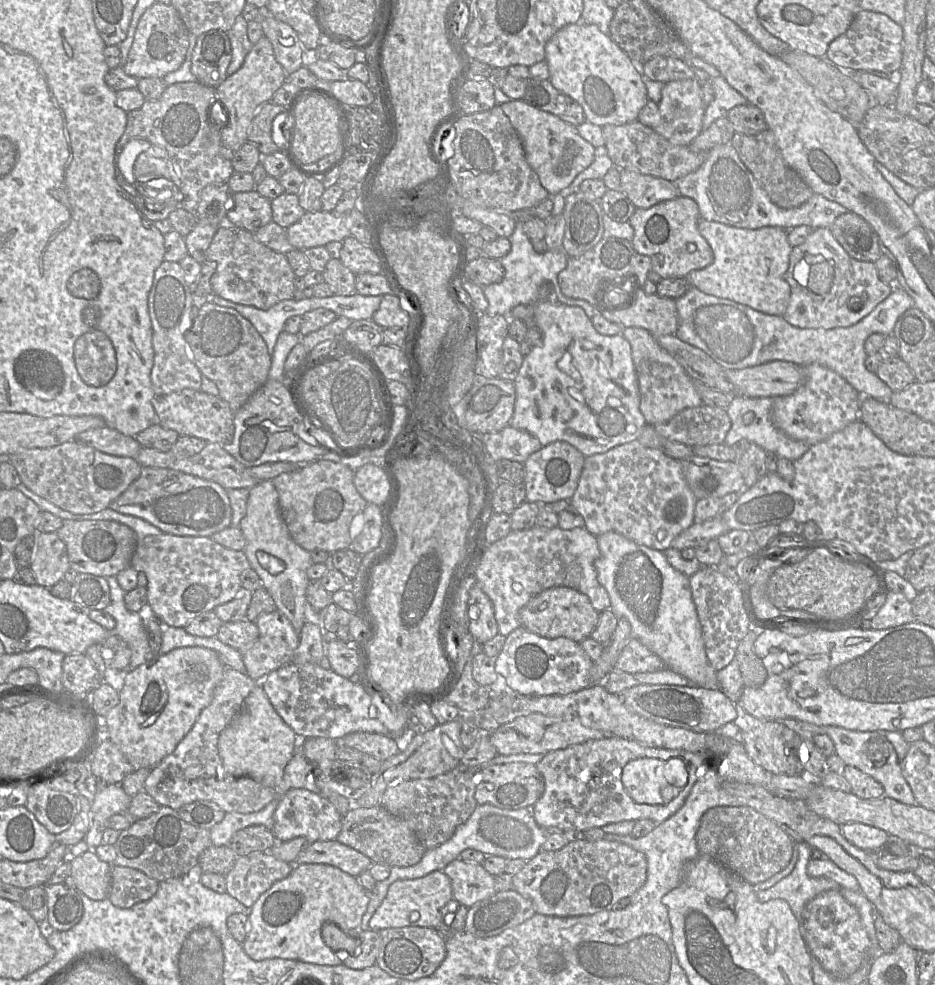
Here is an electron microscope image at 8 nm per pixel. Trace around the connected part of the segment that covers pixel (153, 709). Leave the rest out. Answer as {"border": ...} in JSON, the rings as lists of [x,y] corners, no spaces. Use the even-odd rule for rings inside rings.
{"border":[[[183,647],[154,659],[130,671],[120,691],[120,702],[106,715],[109,739],[118,746],[135,770],[153,768],[171,754],[191,730],[201,712],[211,703],[214,690],[223,677],[225,664],[217,652],[203,647]]]}

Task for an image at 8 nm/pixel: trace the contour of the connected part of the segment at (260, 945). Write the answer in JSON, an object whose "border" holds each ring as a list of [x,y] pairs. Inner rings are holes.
{"border":[[[323,863],[295,864],[291,873],[276,881],[260,895],[248,912],[248,933],[242,943],[243,950],[253,960],[270,958],[300,960],[320,965],[338,965],[343,963],[347,950],[334,951],[323,940],[321,929],[325,922],[333,922],[340,929],[352,935],[360,931],[362,917],[367,910],[370,893],[359,880],[336,866]]]}

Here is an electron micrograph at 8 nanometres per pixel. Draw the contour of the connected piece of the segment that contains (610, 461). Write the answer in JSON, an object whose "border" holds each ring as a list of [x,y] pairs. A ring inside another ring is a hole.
{"border":[[[637,439],[605,453],[585,457],[577,488],[569,500],[594,536],[609,531],[637,544],[665,551],[694,521],[696,497],[679,460],[660,450],[647,448]]]}

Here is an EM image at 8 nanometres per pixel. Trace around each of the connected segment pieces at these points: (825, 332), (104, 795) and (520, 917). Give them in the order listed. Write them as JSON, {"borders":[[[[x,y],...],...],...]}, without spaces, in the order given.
{"borders":[[[[691,286],[675,301],[678,311],[678,328],[675,335],[703,350],[725,370],[743,369],[776,360],[801,366],[819,364],[844,378],[862,398],[872,397],[887,404],[893,391],[876,374],[866,369],[867,354],[864,343],[873,333],[892,335],[900,316],[915,306],[912,297],[897,286],[884,301],[856,324],[850,327],[823,329],[795,327],[782,316],[766,314],[733,300],[706,294],[695,286]]],[[[108,784],[95,794],[89,811],[89,828],[84,837],[90,849],[102,844],[106,821],[114,814],[127,812],[131,799],[120,784]]],[[[515,889],[495,894],[468,908],[465,931],[479,938],[497,936],[536,913],[531,900]]]]}

